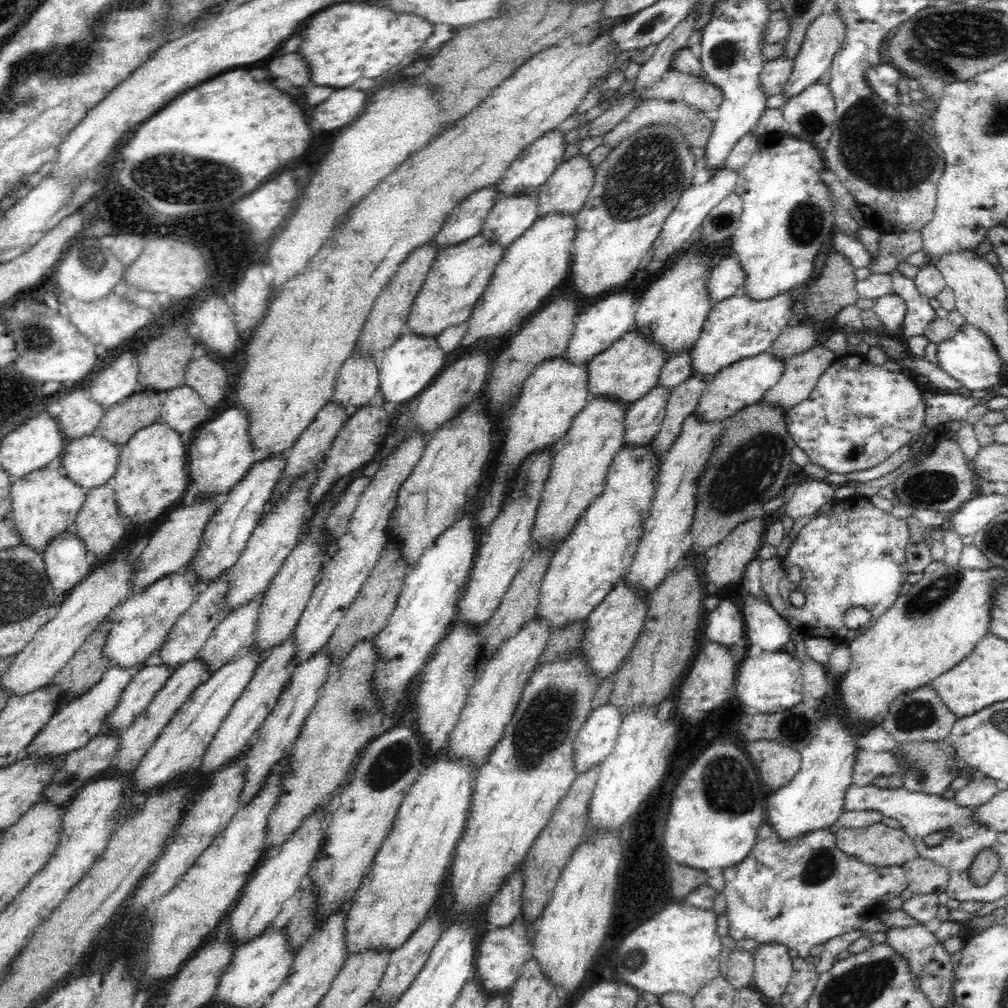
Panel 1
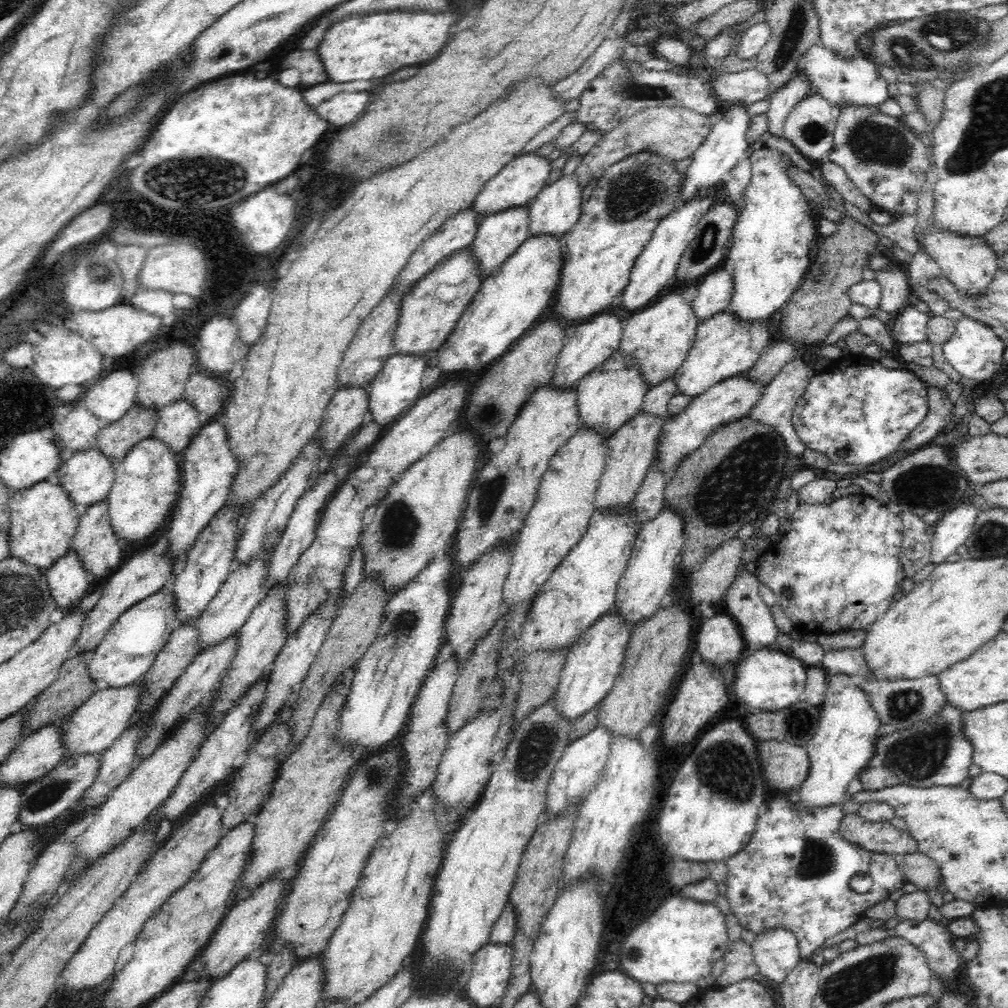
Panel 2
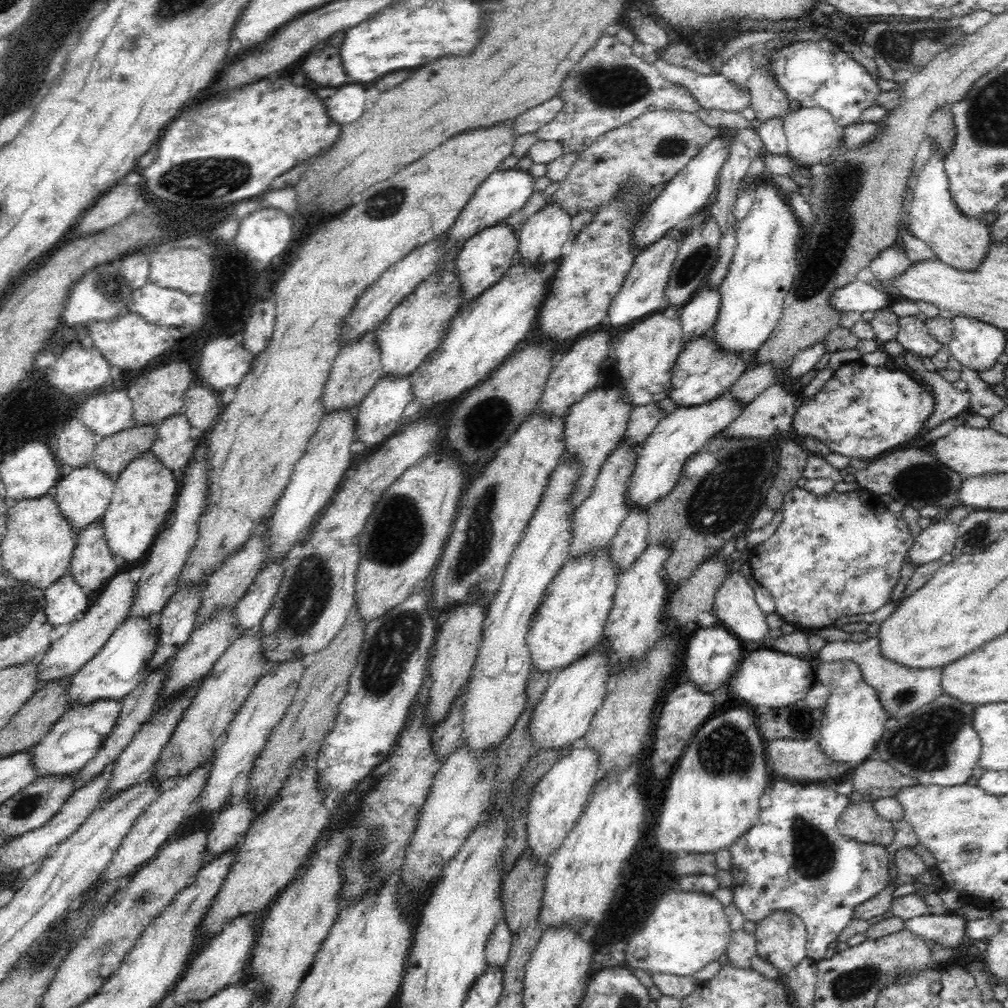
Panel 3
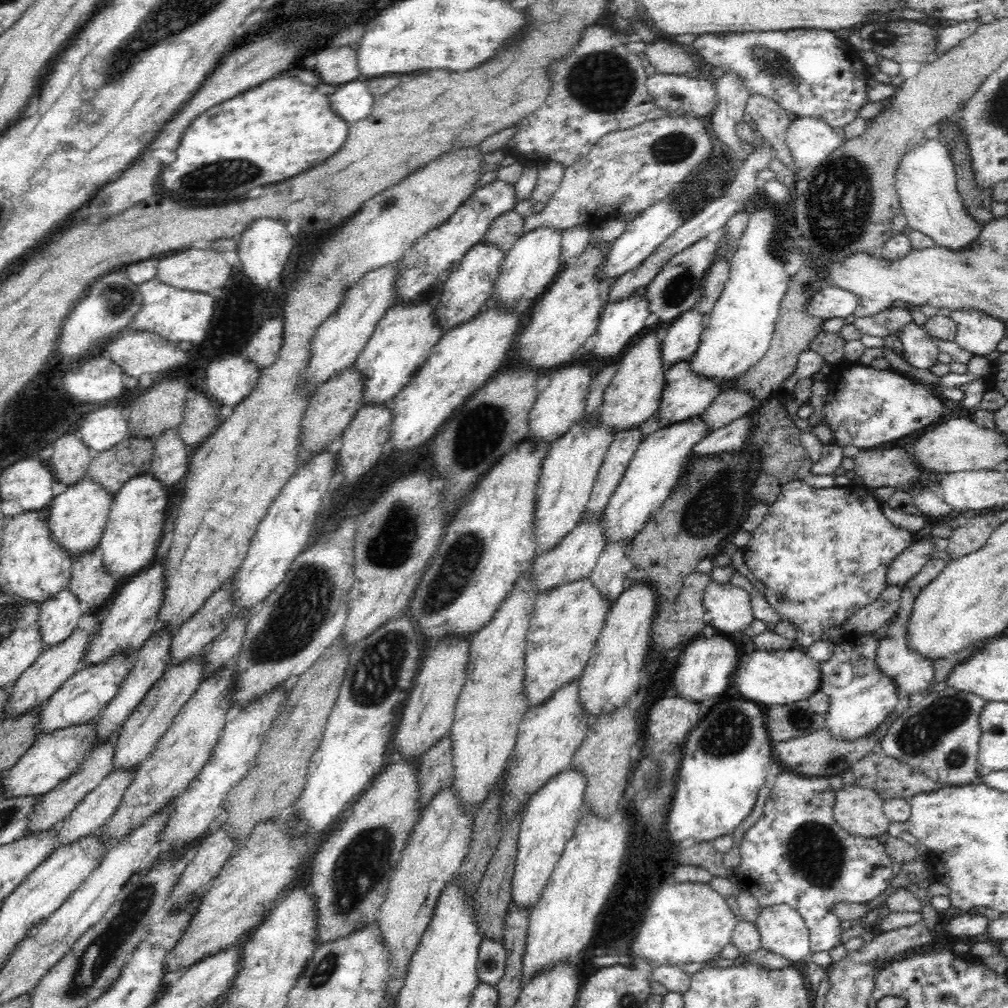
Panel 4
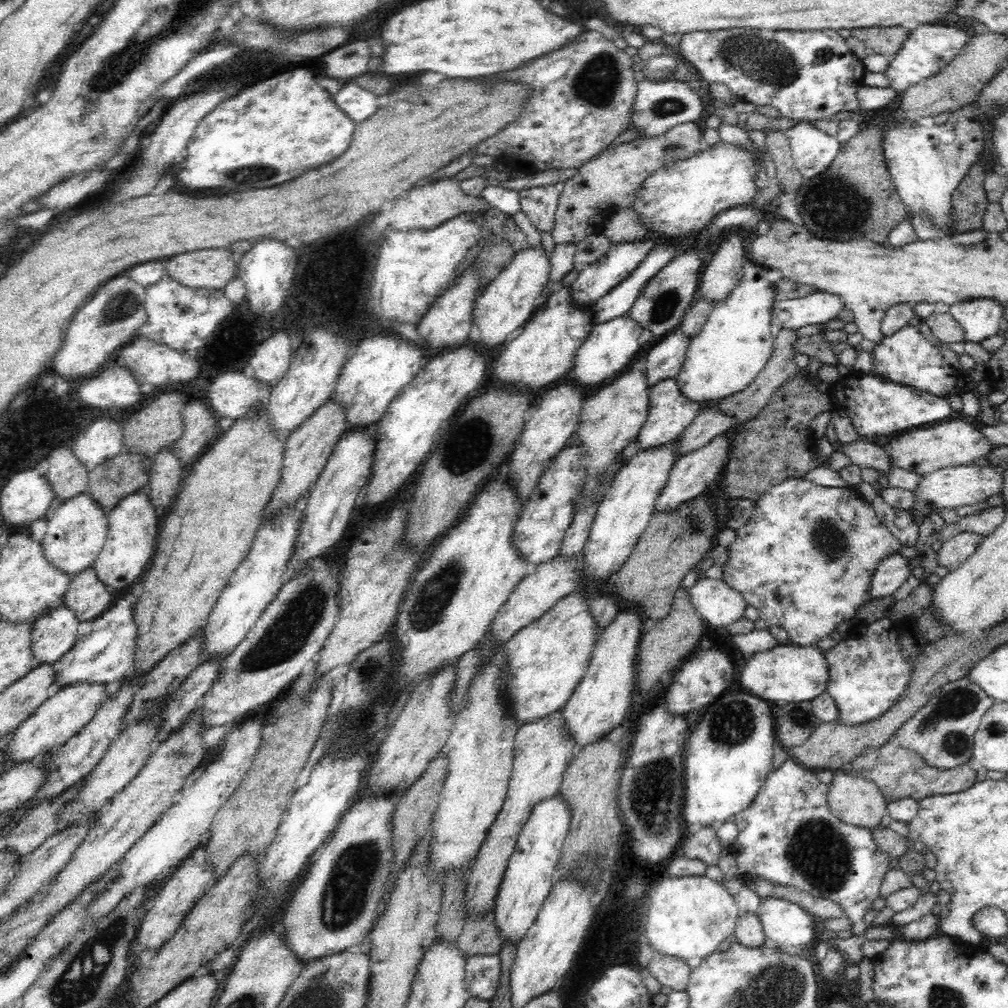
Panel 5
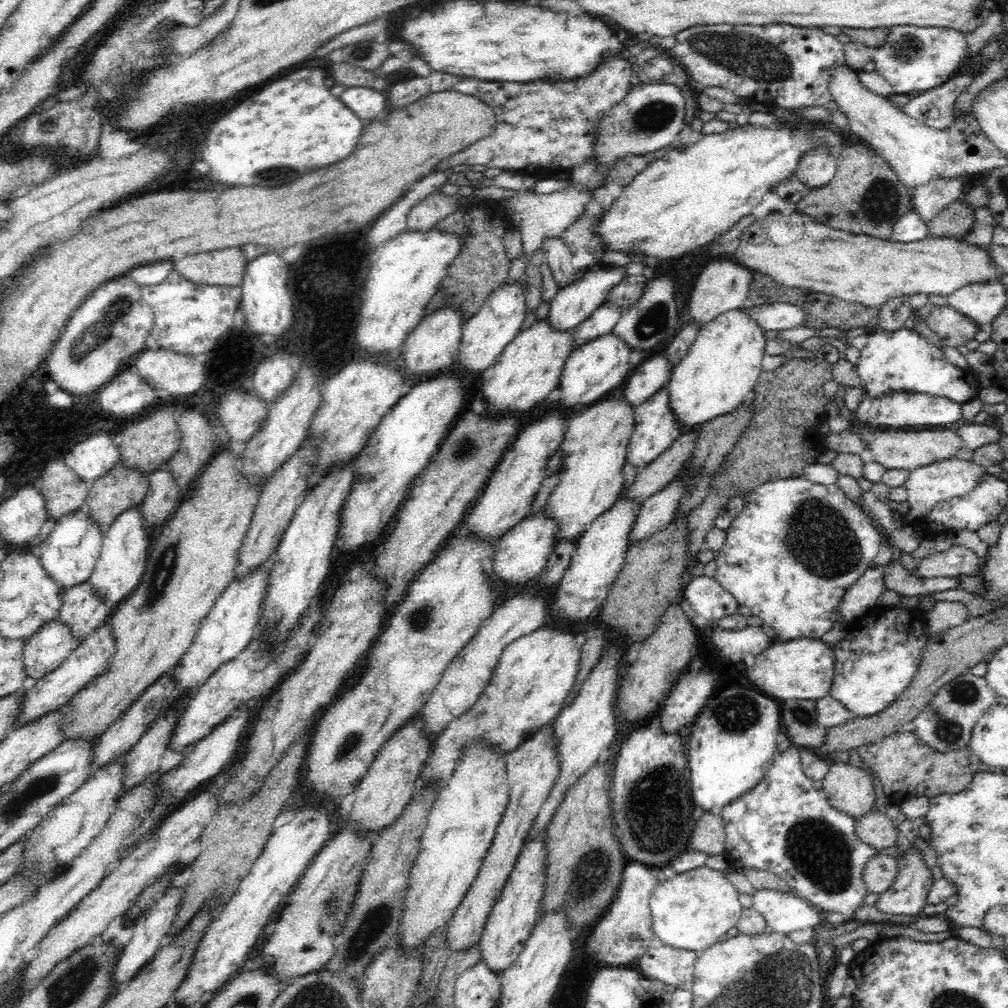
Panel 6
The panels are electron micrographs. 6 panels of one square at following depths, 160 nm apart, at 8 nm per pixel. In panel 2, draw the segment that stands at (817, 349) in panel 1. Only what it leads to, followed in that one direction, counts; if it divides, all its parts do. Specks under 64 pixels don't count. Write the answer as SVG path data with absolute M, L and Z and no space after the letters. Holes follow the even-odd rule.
M801 354L798 355L794 360L785 364L784 368L781 368L779 373L770 381L770 384L765 386L760 400L746 415L746 417L776 429L782 435L782 439L784 439L784 444L788 448L788 456L790 456L790 459L795 459L798 462L801 461L801 455L806 450L806 445L802 442L794 428L792 415L798 399L804 394L808 382L812 380L812 376L815 374L814 368L804 360Z

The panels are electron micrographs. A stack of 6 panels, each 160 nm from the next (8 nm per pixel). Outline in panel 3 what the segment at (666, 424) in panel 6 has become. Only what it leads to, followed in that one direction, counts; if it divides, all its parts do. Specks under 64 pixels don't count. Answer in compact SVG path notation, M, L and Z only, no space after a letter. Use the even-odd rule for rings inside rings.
M712 334L691 340L680 352L673 375L669 396L677 407L693 407L717 399L738 380L739 376L751 366L751 358L738 353L730 353L718 347Z

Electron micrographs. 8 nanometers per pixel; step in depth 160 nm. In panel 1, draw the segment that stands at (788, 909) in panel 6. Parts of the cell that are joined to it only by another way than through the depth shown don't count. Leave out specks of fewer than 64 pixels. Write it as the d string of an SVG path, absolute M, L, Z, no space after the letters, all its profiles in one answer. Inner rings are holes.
M765 943L753 955L752 983L770 1005L777 1007L793 973L793 953L782 944Z

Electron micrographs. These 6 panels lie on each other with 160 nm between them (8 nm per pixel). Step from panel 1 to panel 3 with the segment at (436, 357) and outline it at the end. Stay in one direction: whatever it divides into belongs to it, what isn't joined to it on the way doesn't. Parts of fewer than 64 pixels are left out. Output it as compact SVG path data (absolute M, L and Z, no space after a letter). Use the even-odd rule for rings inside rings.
M412 374L401 377L383 375L356 408L356 440L363 442L366 449L373 448L373 450L388 440L399 431L404 408L413 397Z

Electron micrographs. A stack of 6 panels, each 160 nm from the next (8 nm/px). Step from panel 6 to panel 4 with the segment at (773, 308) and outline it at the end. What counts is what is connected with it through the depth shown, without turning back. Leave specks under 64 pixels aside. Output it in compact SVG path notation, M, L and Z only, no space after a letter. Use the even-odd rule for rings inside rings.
M829 285L825 291L818 291L806 304L806 313L820 320L845 319L854 315L858 297L838 286Z

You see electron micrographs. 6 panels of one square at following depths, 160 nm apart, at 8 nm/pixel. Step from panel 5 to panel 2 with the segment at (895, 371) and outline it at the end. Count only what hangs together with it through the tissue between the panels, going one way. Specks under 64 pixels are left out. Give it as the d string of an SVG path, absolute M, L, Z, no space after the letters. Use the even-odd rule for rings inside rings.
M914 297L906 304L896 317L891 320L892 334L898 343L916 344L927 340L927 323L930 316L921 312Z

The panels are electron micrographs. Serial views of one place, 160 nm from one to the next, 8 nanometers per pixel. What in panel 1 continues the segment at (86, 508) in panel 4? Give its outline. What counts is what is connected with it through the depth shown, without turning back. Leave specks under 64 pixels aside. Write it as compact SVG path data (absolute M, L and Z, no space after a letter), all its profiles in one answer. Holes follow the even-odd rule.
M94 432L71 440L62 452L61 467L68 479L88 492L113 480L120 455L120 446Z

